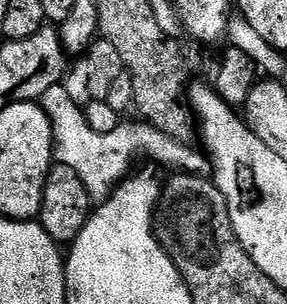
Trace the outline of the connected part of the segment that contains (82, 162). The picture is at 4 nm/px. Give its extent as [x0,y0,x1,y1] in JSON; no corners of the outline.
[38,84,212,203]

